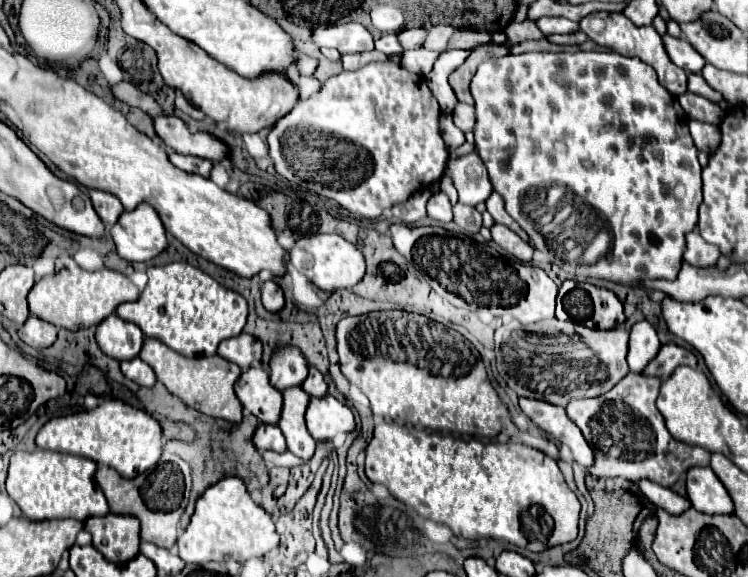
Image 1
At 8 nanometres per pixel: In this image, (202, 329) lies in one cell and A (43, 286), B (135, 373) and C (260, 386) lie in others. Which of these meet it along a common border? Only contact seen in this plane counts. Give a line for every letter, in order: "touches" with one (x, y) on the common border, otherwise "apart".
A: touches (127, 301)
B: apart
C: apart

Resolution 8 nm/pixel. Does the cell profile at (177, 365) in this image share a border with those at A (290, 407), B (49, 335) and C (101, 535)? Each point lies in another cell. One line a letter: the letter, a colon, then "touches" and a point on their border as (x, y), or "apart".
A: apart
B: apart
C: apart

